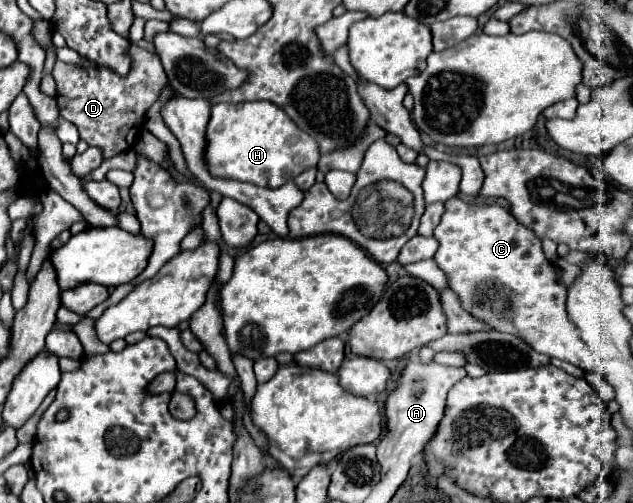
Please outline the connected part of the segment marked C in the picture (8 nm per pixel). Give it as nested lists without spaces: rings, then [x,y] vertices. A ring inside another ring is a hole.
[[[451,198],[445,202],[445,214],[435,228],[435,238],[439,240],[435,262],[445,272],[449,288],[459,296],[463,310],[491,330],[519,336],[541,354],[571,362],[581,370],[601,372],[597,358],[577,338],[577,330],[567,318],[567,288],[559,280],[555,263],[545,258],[535,232],[527,230],[511,212]]]

